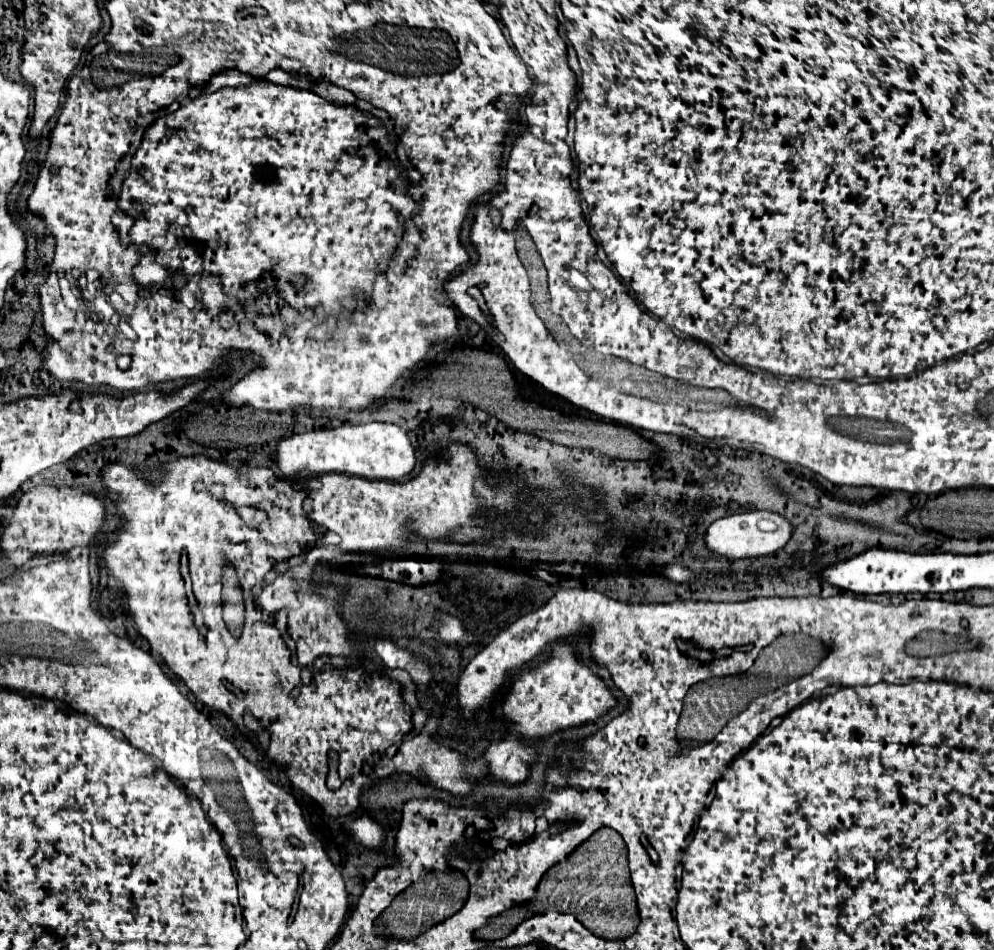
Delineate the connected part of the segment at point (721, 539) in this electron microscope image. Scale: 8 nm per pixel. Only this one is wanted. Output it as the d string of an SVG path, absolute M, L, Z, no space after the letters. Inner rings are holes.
M756 509L756 511L736 513L736 515L714 521L706 533L706 545L710 551L724 555L724 557L732 557L732 559L762 557L762 555L772 555L772 553L780 551L790 541L792 531L794 531L794 527L784 515L780 515L776 511Z

